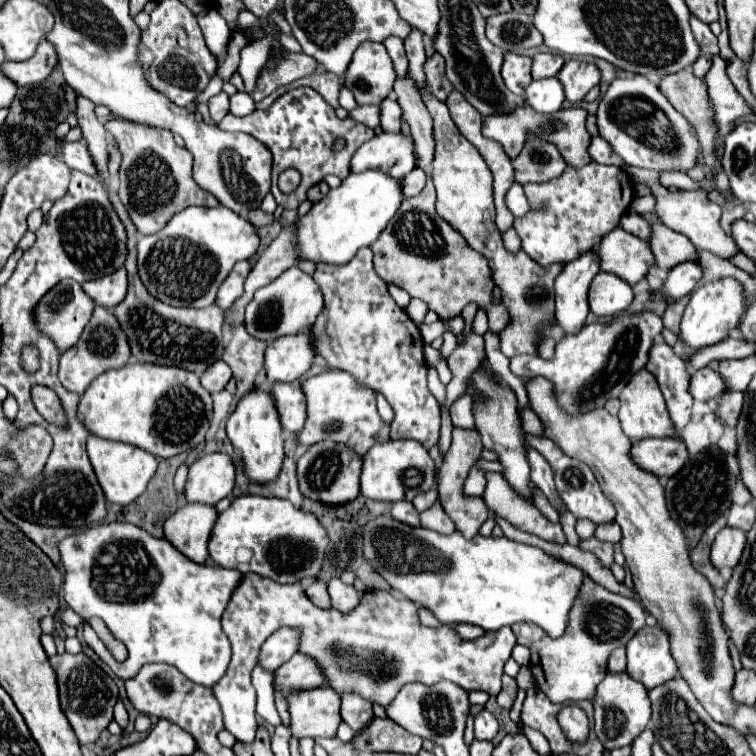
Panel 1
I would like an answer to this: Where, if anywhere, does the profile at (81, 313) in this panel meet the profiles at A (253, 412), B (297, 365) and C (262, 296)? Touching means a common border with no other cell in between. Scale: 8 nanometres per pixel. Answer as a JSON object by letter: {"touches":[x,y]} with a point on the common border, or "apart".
{"A":"apart","B":"apart","C":"apart"}

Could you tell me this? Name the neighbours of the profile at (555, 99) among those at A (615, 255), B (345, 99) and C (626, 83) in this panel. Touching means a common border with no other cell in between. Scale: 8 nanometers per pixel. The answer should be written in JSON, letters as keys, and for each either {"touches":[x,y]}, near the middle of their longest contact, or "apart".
{"A":"apart","B":"apart","C":"apart"}

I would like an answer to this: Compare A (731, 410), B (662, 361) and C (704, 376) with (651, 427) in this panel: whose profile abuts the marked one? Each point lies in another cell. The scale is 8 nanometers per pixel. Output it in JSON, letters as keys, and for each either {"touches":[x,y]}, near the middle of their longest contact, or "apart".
{"A":"apart","B":{"touches":[663,396]},"C":"apart"}

